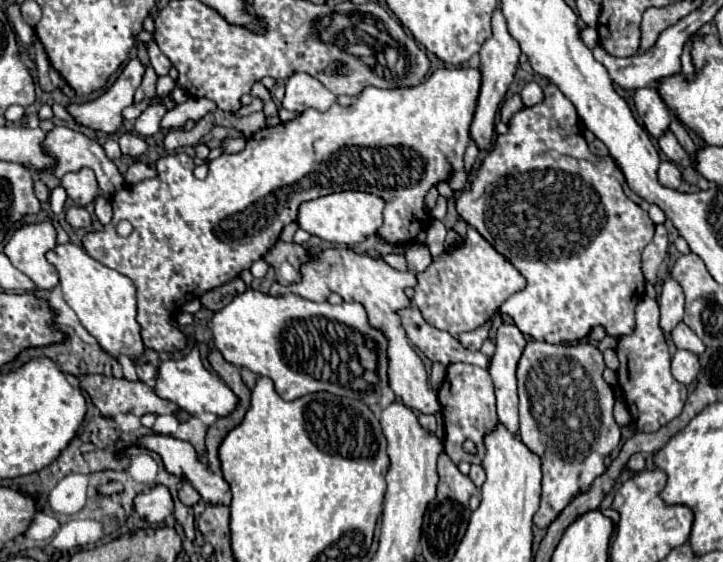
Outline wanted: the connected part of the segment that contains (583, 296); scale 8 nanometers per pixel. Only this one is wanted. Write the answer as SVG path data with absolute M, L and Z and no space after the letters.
M548 83L544 101L512 115L508 133L496 137L492 149L474 171L470 185L456 197L460 217L526 279L526 287L500 307L500 313L512 317L524 335L546 343L570 343L586 337L596 325L606 327L612 337L624 337L634 331L634 309L644 297L640 255L654 237L654 223L640 205L624 195L622 183L624 175L610 155L598 157L590 153L580 133L574 105L554 83Z

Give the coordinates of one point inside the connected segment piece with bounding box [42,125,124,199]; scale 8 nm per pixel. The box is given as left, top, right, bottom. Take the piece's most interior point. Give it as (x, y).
(71, 150)

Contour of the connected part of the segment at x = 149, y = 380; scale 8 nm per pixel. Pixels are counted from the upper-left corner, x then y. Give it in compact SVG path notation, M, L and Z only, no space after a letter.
M146 363L146 365L136 365L136 373L138 373L138 379L144 381L146 385L152 385L154 379L156 379L156 367Z

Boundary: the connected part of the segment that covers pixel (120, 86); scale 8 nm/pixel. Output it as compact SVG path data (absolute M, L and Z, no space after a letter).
M134 57L104 95L100 95L96 101L70 105L68 111L80 125L92 127L94 131L114 133L122 125L122 109L132 105L134 91L138 89L144 73L146 65Z

